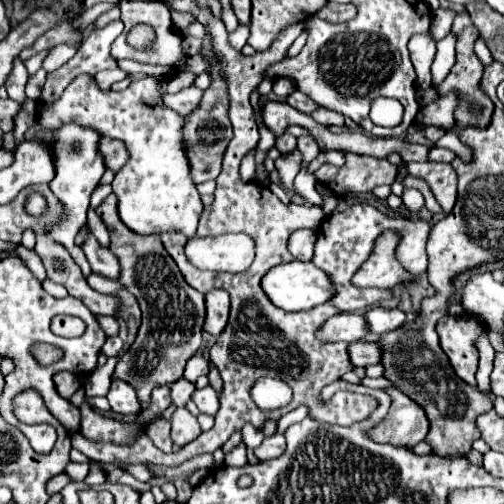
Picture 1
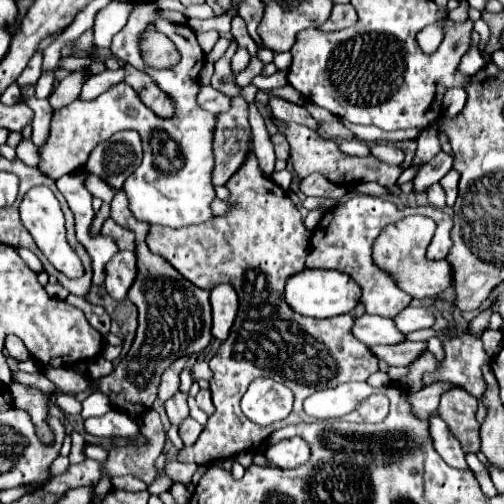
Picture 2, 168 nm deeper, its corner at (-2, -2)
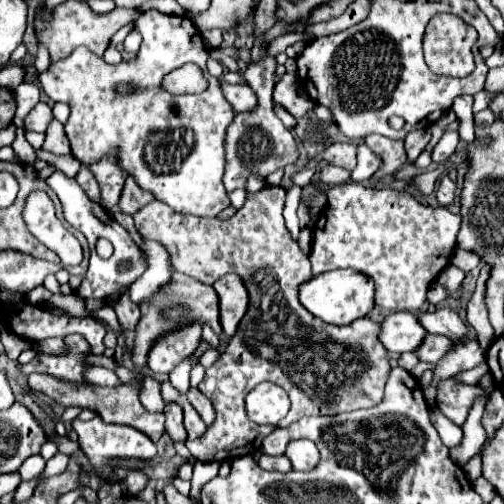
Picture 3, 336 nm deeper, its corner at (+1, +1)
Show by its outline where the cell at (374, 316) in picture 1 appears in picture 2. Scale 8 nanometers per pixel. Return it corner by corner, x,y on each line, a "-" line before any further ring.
408,306
404,308
400,314
396,314
394,318
394,324
400,332
412,332
412,330
420,330
420,328
430,328
434,324
434,316
430,310
426,308
414,308
414,306

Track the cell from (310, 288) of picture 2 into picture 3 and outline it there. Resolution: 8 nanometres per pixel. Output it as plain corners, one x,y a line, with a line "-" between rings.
337,269
313,277
299,289
299,299
307,311
325,323
333,325
349,325
355,319
365,317
375,307
375,285
373,279
355,271
355,269

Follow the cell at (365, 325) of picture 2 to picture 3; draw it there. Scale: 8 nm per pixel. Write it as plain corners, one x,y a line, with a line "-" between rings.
391,313
381,323
381,343
391,353
415,351
423,343
425,333
415,313

